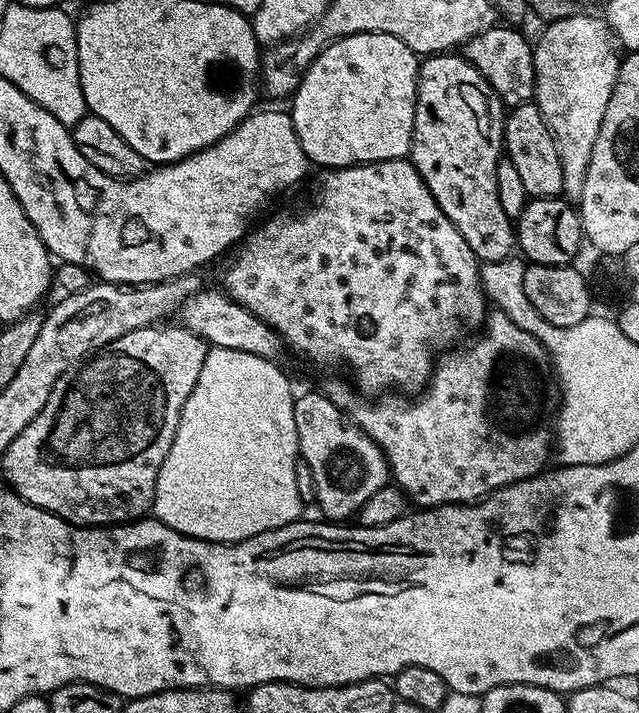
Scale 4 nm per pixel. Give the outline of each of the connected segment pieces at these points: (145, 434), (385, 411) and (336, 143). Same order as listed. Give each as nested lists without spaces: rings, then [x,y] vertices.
[[[172,322],[165,323],[163,326],[139,328],[130,334],[122,334],[122,338],[110,342],[99,352],[89,356],[87,360],[66,370],[66,374],[62,374],[58,382],[54,382],[54,390],[50,390],[50,398],[46,398],[46,406],[42,406],[38,418],[34,418],[34,422],[30,422],[30,426],[26,426],[26,430],[22,430],[22,434],[18,434],[18,438],[14,438],[14,442],[10,442],[8,449],[2,453],[4,476],[8,479],[5,480],[7,487],[17,492],[26,502],[52,512],[58,518],[81,526],[126,524],[149,515],[152,500],[156,497],[156,483],[158,474],[162,470],[162,462],[166,462],[166,454],[170,454],[170,446],[176,437],[180,415],[186,406],[186,398],[190,398],[198,382],[198,374],[202,374],[202,362],[206,362],[209,349],[206,341],[189,328],[176,322],[170,323]]]
[[[501,312],[487,313],[487,328],[488,336],[481,340],[465,348],[456,346],[445,351],[435,361],[428,387],[415,399],[404,394],[384,394],[366,402],[347,379],[328,380],[322,385],[328,400],[341,408],[382,450],[391,479],[421,509],[443,504],[475,504],[491,492],[539,476],[549,467],[548,455],[551,457],[554,452],[554,428],[544,403],[548,400],[548,383],[554,380],[554,369],[548,352],[534,334],[526,334],[522,326],[514,326]]]
[[[363,32],[362,34],[350,34],[343,36],[341,40],[323,48],[318,54],[318,58],[304,71],[300,77],[300,85],[296,87],[294,95],[291,97],[290,115],[294,122],[294,130],[298,134],[298,142],[302,142],[302,150],[308,156],[313,165],[321,164],[321,169],[345,168],[355,164],[369,164],[370,162],[382,162],[383,160],[402,160],[410,153],[412,144],[412,131],[414,130],[415,104],[416,104],[416,84],[417,84],[418,57],[416,53],[406,46],[394,34],[374,34],[373,32]]]

